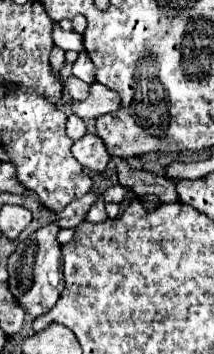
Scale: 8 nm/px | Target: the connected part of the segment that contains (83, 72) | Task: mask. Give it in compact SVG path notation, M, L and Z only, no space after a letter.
M86 51L78 53L78 59L76 59L74 65L72 65L72 73L74 73L78 79L86 81L86 83L92 83L92 81L94 81L94 65L92 65L90 57L86 55Z

